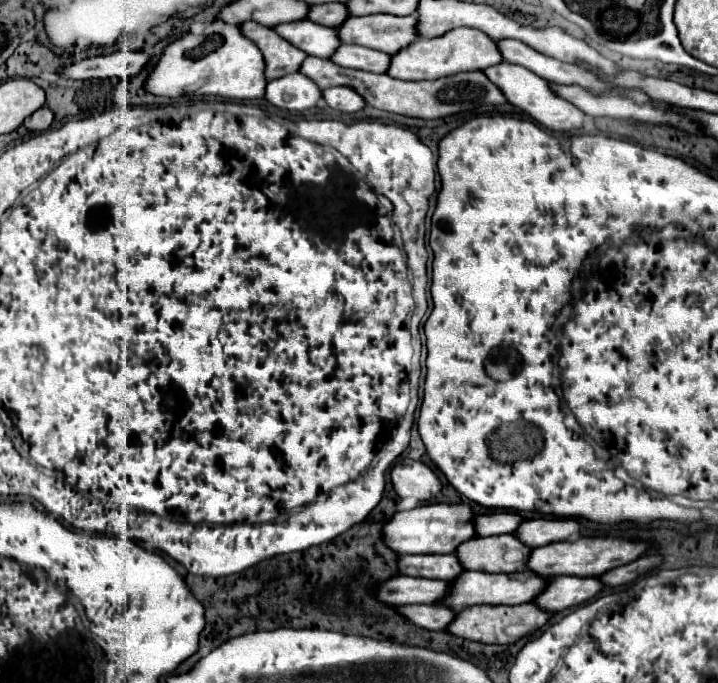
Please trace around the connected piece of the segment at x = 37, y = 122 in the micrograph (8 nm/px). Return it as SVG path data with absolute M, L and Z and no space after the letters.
M44 106L38 112L30 114L30 118L24 122L24 128L30 130L30 132L44 132L44 130L50 128L52 120L54 120L54 114Z

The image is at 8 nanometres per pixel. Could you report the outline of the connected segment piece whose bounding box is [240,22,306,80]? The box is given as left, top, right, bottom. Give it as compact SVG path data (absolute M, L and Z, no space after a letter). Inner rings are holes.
M244 22L240 24L240 30L260 48L266 62L266 80L280 78L282 74L292 74L302 66L306 54L284 38L280 38L272 28L258 26L256 22Z

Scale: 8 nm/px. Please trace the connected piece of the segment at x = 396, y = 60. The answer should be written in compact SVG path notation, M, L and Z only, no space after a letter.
M456 28L436 38L416 38L414 42L410 42L410 46L404 46L390 56L386 74L400 80L426 80L456 74L462 70L484 70L486 66L494 66L498 62L502 62L502 54L498 54L492 38L486 38L486 34L482 34L480 30Z

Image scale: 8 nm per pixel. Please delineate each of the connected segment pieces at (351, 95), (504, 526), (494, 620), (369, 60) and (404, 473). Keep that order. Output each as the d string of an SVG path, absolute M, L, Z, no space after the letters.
M338 86L338 88L326 88L322 90L322 98L326 100L326 104L334 110L340 110L340 112L358 112L366 106L364 98L350 90L348 86Z
M494 512L484 516L474 516L474 532L476 536L498 536L498 534L512 534L522 518L510 512Z
M532 602L528 604L518 604L518 606L472 606L464 608L454 614L454 620L448 624L448 632L464 638L464 640L474 640L482 644L512 644L518 642L520 638L536 632L540 626L548 622L552 614L550 612L540 612Z
M340 44L330 60L342 68L358 68L370 72L386 72L388 66L388 54L352 44Z
M410 458L396 462L394 468L390 470L390 478L400 498L412 496L420 502L428 502L442 488L438 476L424 462L416 462Z

